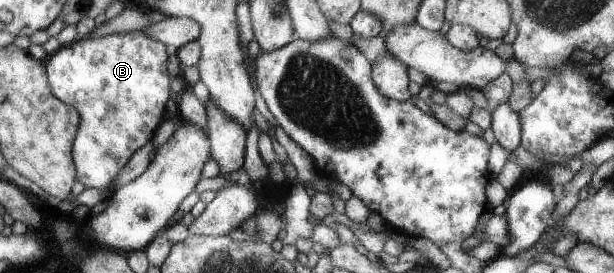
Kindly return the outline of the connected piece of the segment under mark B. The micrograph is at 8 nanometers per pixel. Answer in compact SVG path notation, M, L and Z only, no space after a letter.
M142 31L82 38L61 47L44 63L54 97L73 106L81 115L81 126L73 142L77 186L110 190L112 181L138 149L149 144L164 119L170 99L168 55L160 41Z

